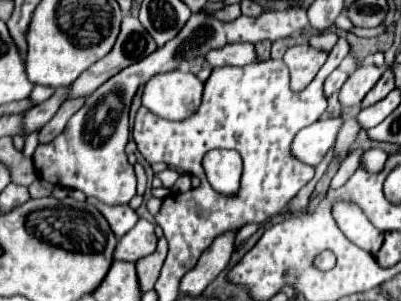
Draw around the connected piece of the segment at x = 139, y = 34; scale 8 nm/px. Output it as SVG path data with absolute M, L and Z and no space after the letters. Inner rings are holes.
M125 16L121 24L119 38L105 58L95 62L89 70L85 70L69 88L69 98L79 98L91 94L95 88L99 88L103 82L107 82L111 76L121 72L123 68L139 62L141 58L155 52L157 44L151 38L151 34L141 26L141 22L135 16Z

